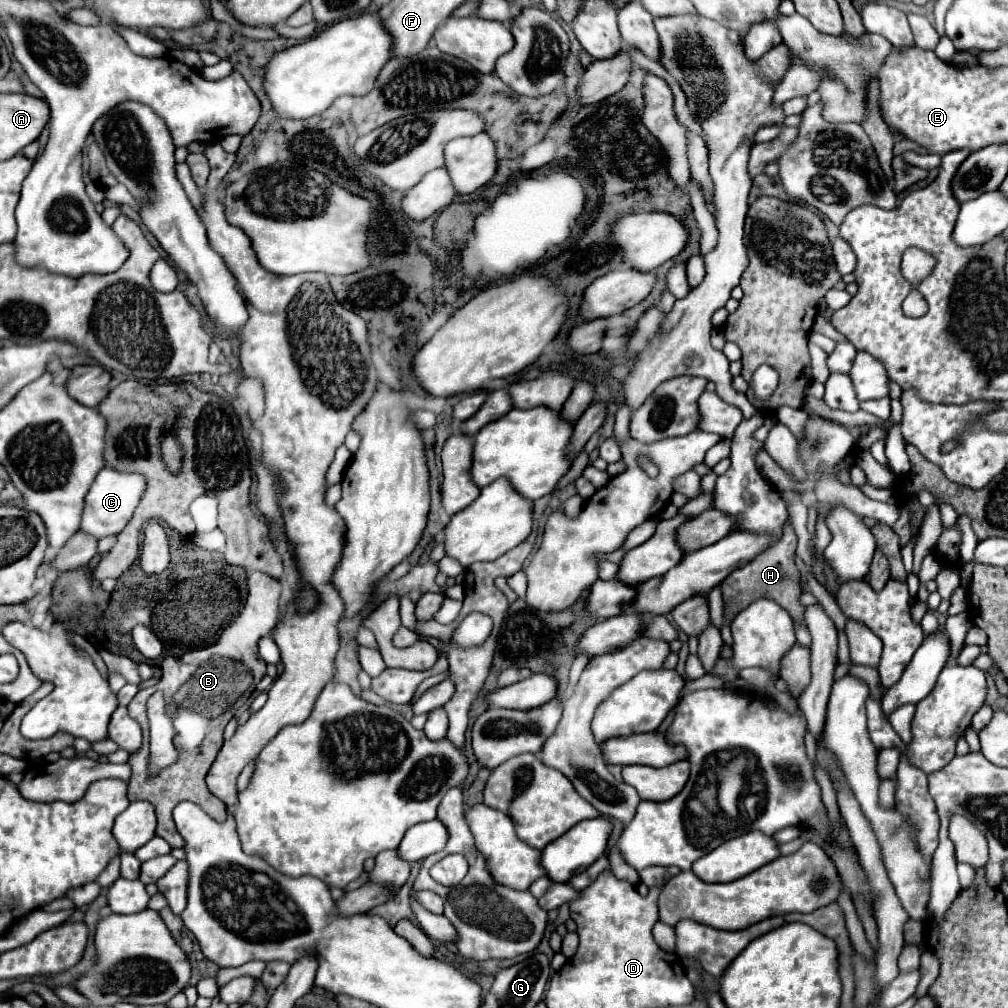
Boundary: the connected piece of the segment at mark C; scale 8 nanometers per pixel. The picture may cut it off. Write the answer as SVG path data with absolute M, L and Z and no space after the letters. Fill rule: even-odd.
M102 469L96 475L96 479L86 495L80 531L86 531L86 535L94 535L96 541L100 541L108 535L118 535L130 521L144 489L146 489L146 479L138 473L120 473L114 469Z

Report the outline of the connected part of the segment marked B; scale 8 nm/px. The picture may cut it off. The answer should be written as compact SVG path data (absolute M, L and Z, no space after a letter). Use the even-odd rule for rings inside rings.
M254 571L248 581L246 581L246 601L242 609L238 607L238 617L220 631L220 637L202 649L202 655L198 653L186 653L182 657L164 657L160 663L162 669L162 679L148 689L142 689L136 693L136 697L128 705L130 717L134 717L142 731L144 731L144 741L142 747L130 755L128 763L132 765L132 779L128 783L128 799L130 801L148 801L156 809L158 817L158 827L156 835L166 839L172 847L184 847L182 835L178 835L174 819L172 819L172 809L180 801L192 801L200 805L212 819L216 821L226 821L226 805L214 797L206 783L204 777L214 763L220 747L222 747L222 733L226 723L234 717L236 709L240 709L260 679L266 675L266 663L258 655L258 641L266 635L272 633L278 621L278 601L280 601L280 591L282 585L260 571ZM154 691L162 691L166 697L172 697L176 693L176 735L174 735L174 745L178 749L178 763L170 765L166 771L160 771L158 775L148 773L148 751L146 751L146 739L148 733L146 727L146 701ZM180 697L186 697L188 701L194 701L194 705L186 705L186 701L180 701Z

